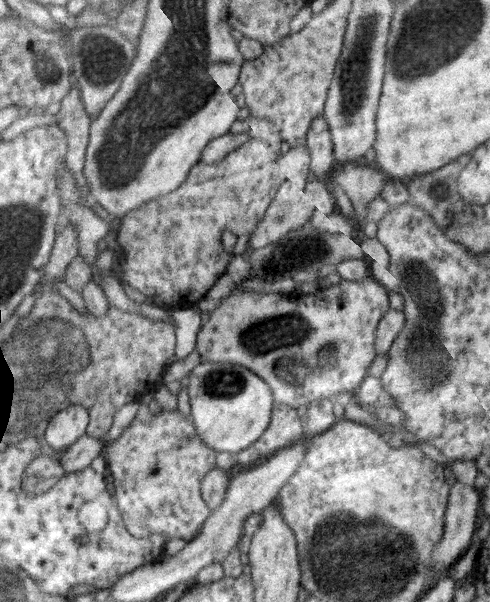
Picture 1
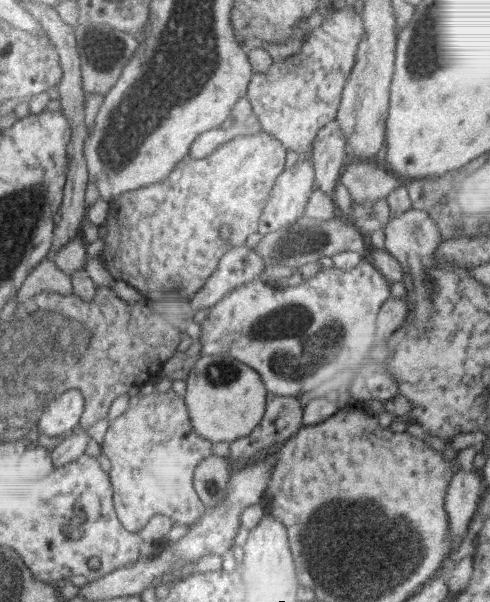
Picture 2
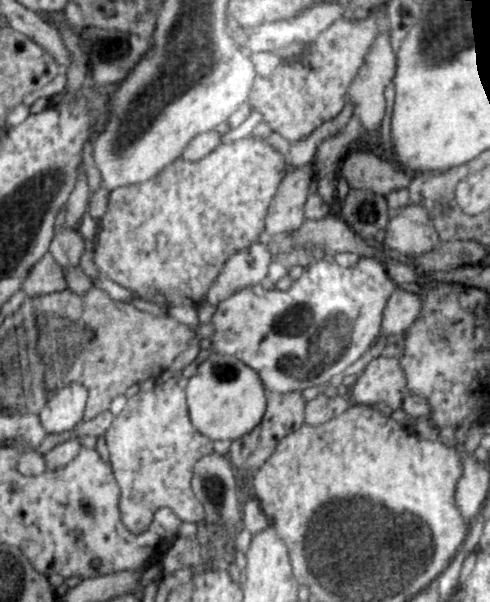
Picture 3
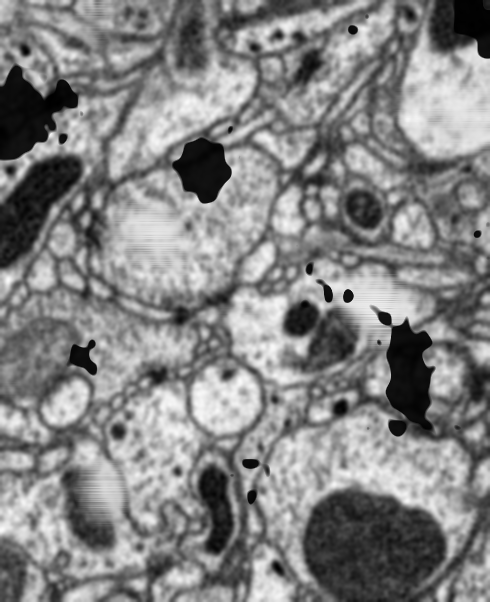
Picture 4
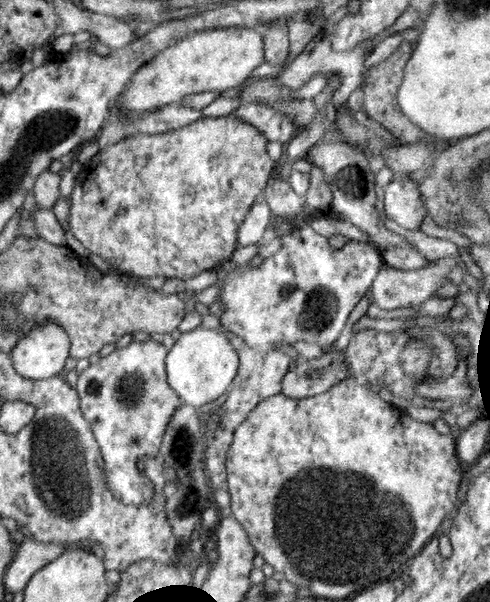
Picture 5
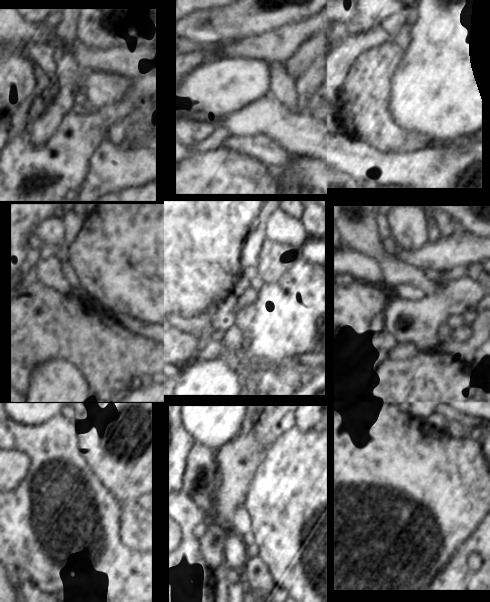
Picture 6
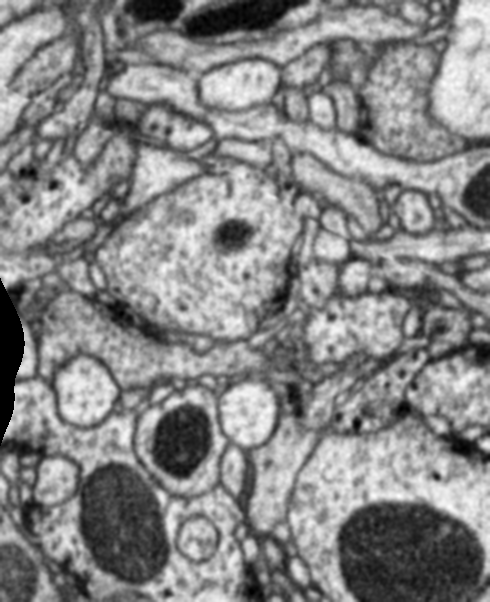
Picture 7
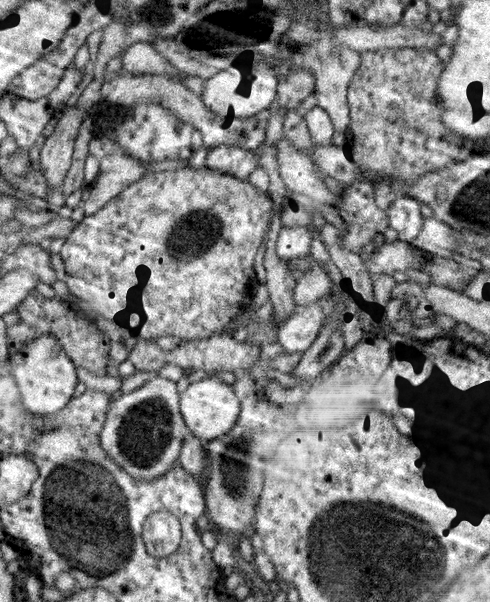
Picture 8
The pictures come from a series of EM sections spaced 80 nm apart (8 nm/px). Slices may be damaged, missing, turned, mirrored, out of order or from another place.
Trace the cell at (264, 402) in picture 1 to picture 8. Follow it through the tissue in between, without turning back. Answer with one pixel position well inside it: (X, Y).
(211, 408)

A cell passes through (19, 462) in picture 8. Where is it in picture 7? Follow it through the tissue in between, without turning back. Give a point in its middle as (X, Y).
(57, 479)

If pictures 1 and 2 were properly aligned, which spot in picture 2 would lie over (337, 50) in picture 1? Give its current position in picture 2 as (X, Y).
(343, 59)

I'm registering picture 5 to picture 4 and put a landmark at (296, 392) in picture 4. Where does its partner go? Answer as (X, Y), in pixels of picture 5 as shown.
(272, 365)

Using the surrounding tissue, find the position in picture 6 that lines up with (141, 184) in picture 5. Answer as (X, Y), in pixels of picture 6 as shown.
(147, 227)

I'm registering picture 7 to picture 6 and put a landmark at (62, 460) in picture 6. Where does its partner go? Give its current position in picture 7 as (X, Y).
(115, 467)

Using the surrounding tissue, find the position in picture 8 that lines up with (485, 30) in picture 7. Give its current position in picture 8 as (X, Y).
(479, 42)

